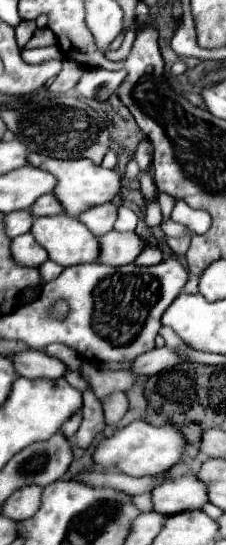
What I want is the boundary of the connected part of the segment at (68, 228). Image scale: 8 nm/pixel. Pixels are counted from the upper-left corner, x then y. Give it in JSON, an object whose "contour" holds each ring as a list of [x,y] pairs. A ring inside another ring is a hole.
{"contour":[[[66,213],[38,217],[30,233],[48,251],[48,257],[62,267],[98,261],[100,239],[78,217]]]}

